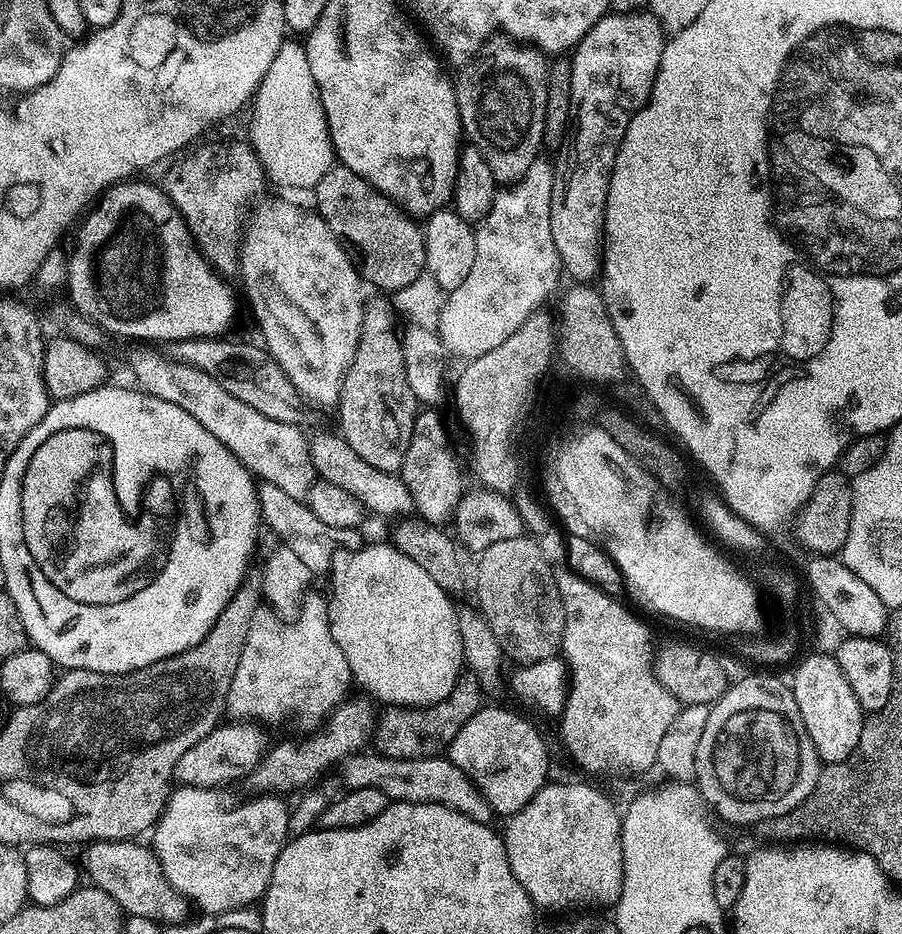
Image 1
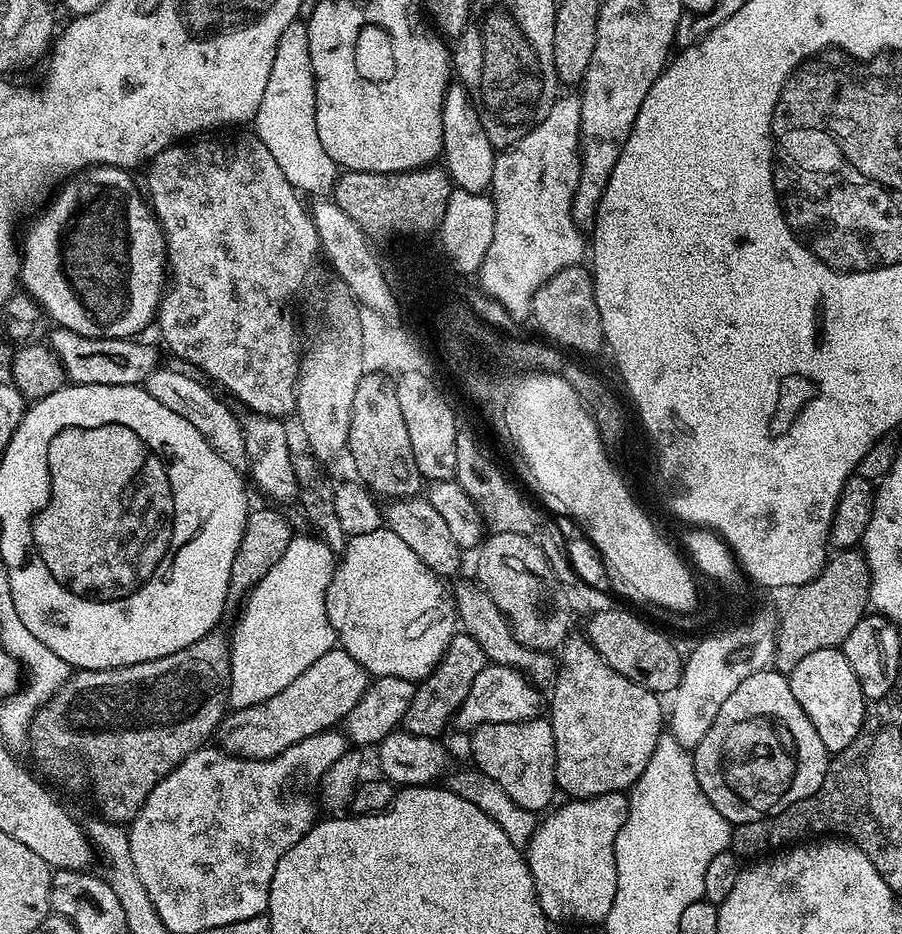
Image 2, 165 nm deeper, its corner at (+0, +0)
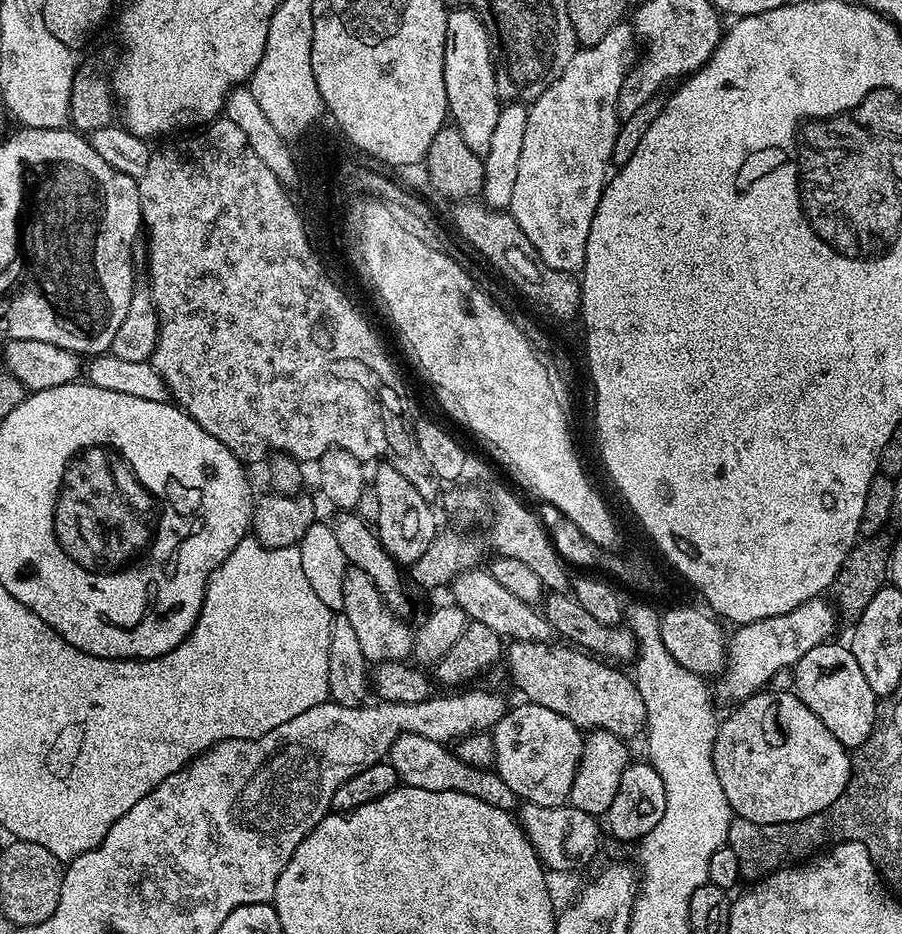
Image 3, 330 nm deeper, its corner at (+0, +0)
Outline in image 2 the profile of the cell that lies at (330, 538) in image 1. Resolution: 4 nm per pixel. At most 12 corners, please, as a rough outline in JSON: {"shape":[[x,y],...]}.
{"shape":[[161,366],[142,387],[182,414],[237,472],[249,465],[241,417],[196,376]]}

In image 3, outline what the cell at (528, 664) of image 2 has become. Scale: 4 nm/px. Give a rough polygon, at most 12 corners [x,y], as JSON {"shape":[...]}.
{"shape":[[511,641],[527,703],[581,730],[645,731],[635,679],[575,647]]}

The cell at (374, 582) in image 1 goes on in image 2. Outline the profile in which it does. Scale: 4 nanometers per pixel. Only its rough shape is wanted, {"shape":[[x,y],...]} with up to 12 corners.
{"shape":[[386,526],[347,537],[326,590],[369,677],[426,679],[453,597]]}

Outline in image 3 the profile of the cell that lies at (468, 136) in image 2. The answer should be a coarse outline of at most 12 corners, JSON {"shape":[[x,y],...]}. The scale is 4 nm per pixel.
{"shape":[[467,6],[449,11],[448,115],[490,150],[502,107],[494,41]]}

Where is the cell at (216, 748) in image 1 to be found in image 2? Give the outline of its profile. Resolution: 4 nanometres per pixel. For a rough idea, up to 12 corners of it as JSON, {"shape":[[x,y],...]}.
{"shape":[[334,647],[262,704],[229,711],[219,747],[274,758],[335,729],[367,670]]}

